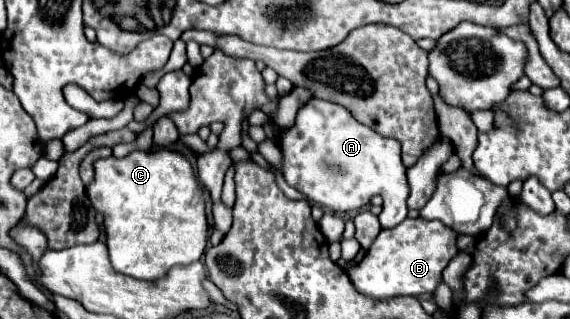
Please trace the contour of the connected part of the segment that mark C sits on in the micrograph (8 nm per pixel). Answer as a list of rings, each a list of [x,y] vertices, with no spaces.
[[[152,148],[148,152],[134,150],[124,158],[104,158],[94,164],[94,180],[86,186],[90,204],[104,218],[106,244],[116,272],[136,276],[140,280],[160,280],[172,266],[188,266],[204,254],[208,242],[208,222],[204,210],[202,186],[194,174],[190,160],[170,148]]]

